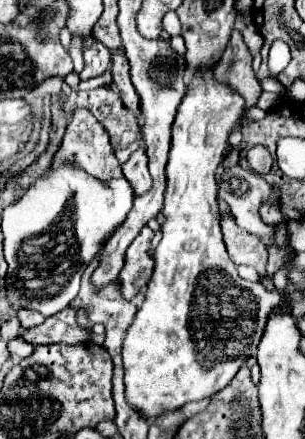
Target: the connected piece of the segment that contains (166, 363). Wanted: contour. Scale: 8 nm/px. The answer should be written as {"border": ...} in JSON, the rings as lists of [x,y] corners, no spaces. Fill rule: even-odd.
{"border":[[[215,66],[213,70],[195,70],[189,84],[187,84],[187,94],[185,98],[181,100],[179,104],[179,110],[177,110],[177,116],[175,116],[175,122],[173,122],[173,140],[171,140],[171,152],[169,152],[169,162],[167,162],[167,190],[165,190],[165,206],[163,206],[163,216],[165,216],[165,222],[163,222],[163,238],[159,242],[159,246],[155,248],[153,252],[153,258],[155,258],[155,272],[149,280],[149,286],[147,286],[147,292],[145,292],[145,302],[143,306],[137,310],[135,318],[133,318],[133,324],[129,326],[127,330],[127,336],[125,336],[125,342],[123,342],[123,366],[125,366],[125,396],[127,396],[127,402],[139,410],[143,416],[147,418],[155,418],[159,416],[161,412],[165,410],[177,410],[181,408],[183,404],[187,402],[193,402],[193,400],[203,400],[207,396],[213,396],[215,392],[223,390],[231,380],[233,376],[239,372],[239,368],[253,356],[257,354],[257,346],[261,342],[261,334],[265,332],[265,322],[269,320],[269,314],[273,310],[273,306],[277,306],[281,302],[281,296],[273,290],[265,290],[261,282],[245,282],[239,278],[237,274],[237,264],[229,258],[227,250],[225,250],[225,244],[223,244],[223,238],[221,238],[221,226],[219,226],[219,206],[217,206],[217,182],[215,182],[215,170],[217,166],[221,164],[221,158],[223,154],[227,152],[229,148],[229,138],[231,138],[231,132],[241,124],[241,118],[243,118],[243,108],[245,108],[245,100],[233,90],[229,88],[227,84],[221,84],[217,82],[215,78]]]}

